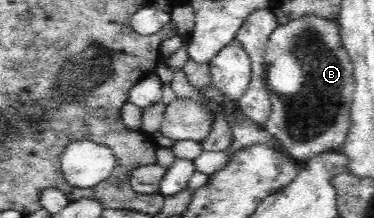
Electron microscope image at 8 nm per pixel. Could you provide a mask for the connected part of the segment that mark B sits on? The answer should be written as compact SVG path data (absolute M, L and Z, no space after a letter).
M304 16L285 26L279 25L269 36L264 61L267 64L266 83L271 94L271 115L265 123L266 130L275 136L289 155L299 163L305 163L327 149L341 147L351 127L350 109L356 84L354 66L343 46L338 21Z

